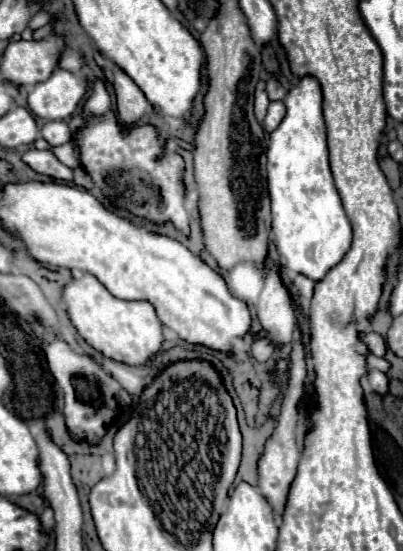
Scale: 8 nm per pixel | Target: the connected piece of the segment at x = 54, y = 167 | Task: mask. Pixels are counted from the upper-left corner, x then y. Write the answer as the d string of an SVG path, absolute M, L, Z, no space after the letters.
M30 149L22 155L22 161L28 163L36 173L42 173L42 175L48 175L52 179L58 179L58 181L66 181L70 183L72 181L72 169L62 165L54 153L50 153L48 149L46 151L38 151L38 149Z

